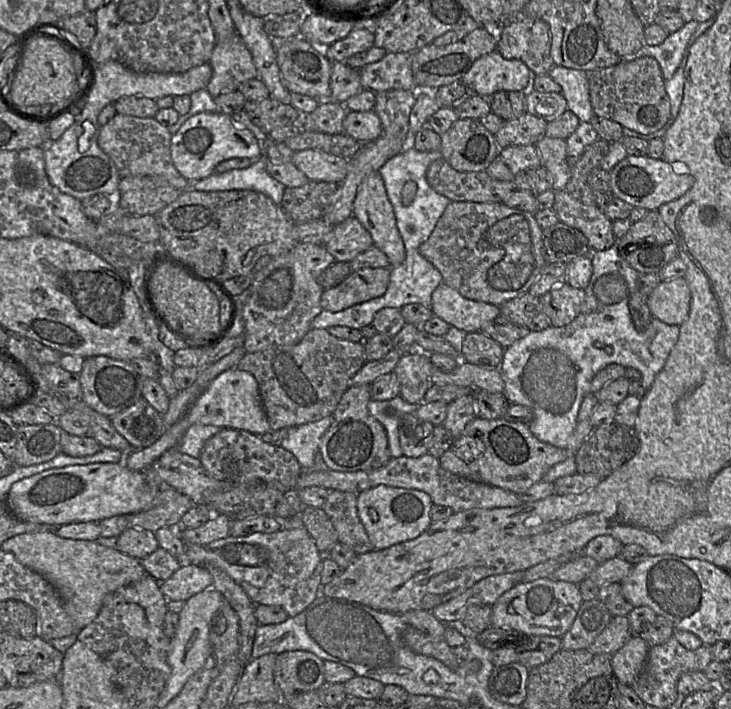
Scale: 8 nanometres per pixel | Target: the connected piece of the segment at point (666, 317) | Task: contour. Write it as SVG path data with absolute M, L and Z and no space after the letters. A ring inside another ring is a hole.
M684 277L660 282L647 296L652 316L666 324L680 326L689 316L691 292Z

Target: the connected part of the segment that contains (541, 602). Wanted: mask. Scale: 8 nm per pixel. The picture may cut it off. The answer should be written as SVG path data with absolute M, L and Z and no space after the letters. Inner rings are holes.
M551 577L521 582L502 594L492 605L491 626L537 636L563 636L573 625L583 602L579 585Z

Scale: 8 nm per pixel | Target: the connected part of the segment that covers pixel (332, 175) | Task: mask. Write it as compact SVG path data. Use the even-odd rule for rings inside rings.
M319 150L294 151L291 163L310 181L339 184L345 178L348 159Z

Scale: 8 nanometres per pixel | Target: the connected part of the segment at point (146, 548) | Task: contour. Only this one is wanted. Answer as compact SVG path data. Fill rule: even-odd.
M128 527L118 536L117 549L136 559L143 559L160 547L153 531Z

